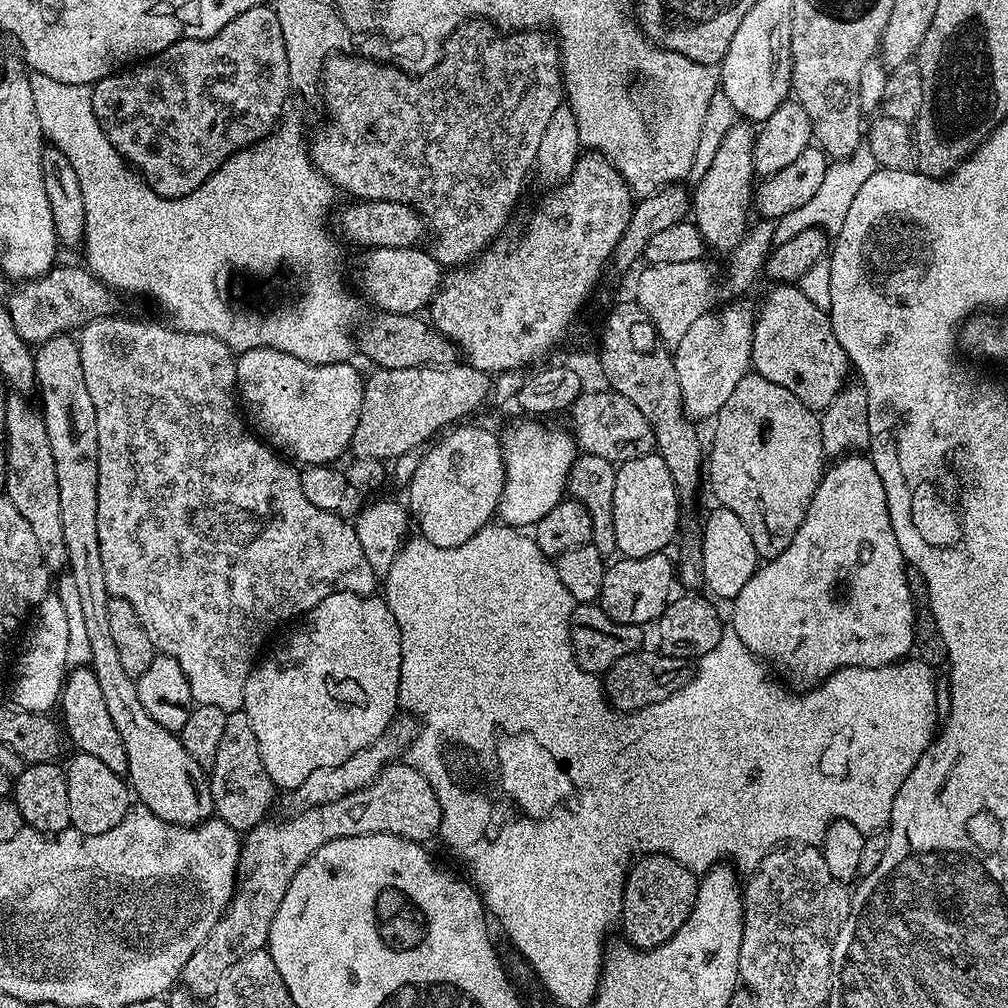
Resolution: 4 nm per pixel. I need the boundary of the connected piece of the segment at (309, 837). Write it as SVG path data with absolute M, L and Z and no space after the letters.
M393 762L364 788L354 790L350 794L346 794L342 798L337 800L331 800L325 804L314 804L303 810L297 811L296 816L292 816L289 820L280 820L277 824L271 824L271 822L265 822L259 824L256 828L251 830L243 837L242 847L240 849L240 870L239 880L236 886L236 892L232 896L232 900L228 904L228 909L225 910L220 916L220 920L212 929L210 934L206 938L206 942L202 942L202 946L198 946L198 950L194 950L194 954L190 954L190 962L186 962L182 973L182 984L187 991L191 992L194 996L201 998L211 998L215 996L218 990L218 982L222 982L222 974L226 974L226 970L230 970L230 966L234 966L234 962L238 962L242 958L246 958L246 954L254 954L261 951L267 945L268 935L270 934L270 926L274 922L274 914L278 914L278 906L282 906L282 898L286 898L286 890L290 890L290 882L294 882L294 874L298 874L298 870L302 870L302 866L319 848L326 846L326 842L334 842L338 838L358 838L359 836L365 836L366 834L394 834L395 836L401 836L407 840L415 840L417 842L428 842L431 836L435 837L440 831L440 807L438 806L438 800L434 798L434 790L430 786L430 782L426 782L426 778L422 778L422 774L418 770L414 770L407 762Z

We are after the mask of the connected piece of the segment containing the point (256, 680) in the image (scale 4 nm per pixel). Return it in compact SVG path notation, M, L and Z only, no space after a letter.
M337 590L331 592L318 606L314 606L299 621L300 629L277 650L273 656L265 655L252 669L244 687L243 711L250 718L250 726L254 726L254 738L258 738L258 750L262 754L262 762L266 766L266 774L270 774L273 785L277 789L291 790L297 788L314 770L323 768L337 768L346 758L354 758L358 750L370 746L380 737L381 733L389 731L393 726L392 719L398 713L397 686L400 681L400 631L398 622L394 622L394 614L388 609L387 600L376 594L361 594L356 590Z

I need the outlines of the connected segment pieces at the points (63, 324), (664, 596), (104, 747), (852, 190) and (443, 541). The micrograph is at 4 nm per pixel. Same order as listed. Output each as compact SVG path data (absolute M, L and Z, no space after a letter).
M54 266L37 280L25 280L11 289L8 297L8 313L18 330L18 336L29 346L44 344L52 336L67 333L68 328L79 330L103 316L116 316L117 293L88 270Z
M662 551L649 556L629 556L619 558L620 560L613 559L604 569L604 577L598 597L600 609L611 620L619 624L648 626L659 620L673 595L674 560L671 555L669 557L668 555L667 551Z
M73 667L69 671L63 691L58 701L59 711L64 711L62 728L72 739L73 749L98 758L114 774L124 776L128 770L126 762L126 746L122 746L122 734L118 734L118 726L114 726L114 718L110 718L110 710L106 710L106 697L102 695L102 686L98 686L98 678L91 667Z
M862 146L854 154L850 154L844 160L832 160L826 170L826 178L822 178L822 187L818 189L818 194L806 202L797 212L791 216L775 221L774 240L776 244L787 242L789 238L794 238L794 234L802 234L802 230L811 228L822 228L829 234L835 234L842 230L842 222L846 222L846 214L850 210L854 197L858 195L859 188L870 178L870 174L876 172L878 165L874 154L866 146Z
M464 422L445 431L423 453L418 470L414 472L413 480L406 489L406 508L414 521L414 528L416 526L420 531L417 533L422 539L439 548L457 548L497 515L496 507L504 485L504 456L500 452L497 433L472 423Z

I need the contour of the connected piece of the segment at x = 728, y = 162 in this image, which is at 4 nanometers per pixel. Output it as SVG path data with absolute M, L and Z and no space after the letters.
M736 122L732 129L722 138L722 146L714 154L714 162L710 162L710 170L695 181L694 191L690 196L690 212L705 245L716 252L731 254L744 236L750 225L748 208L754 204L754 128L748 122Z

